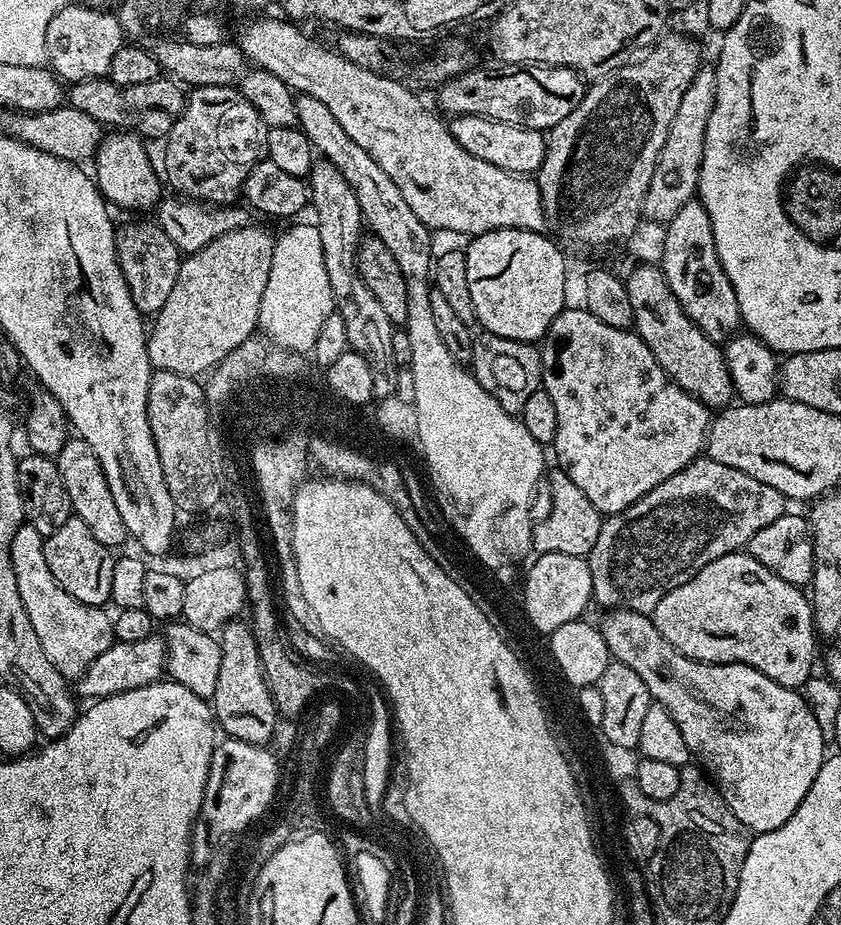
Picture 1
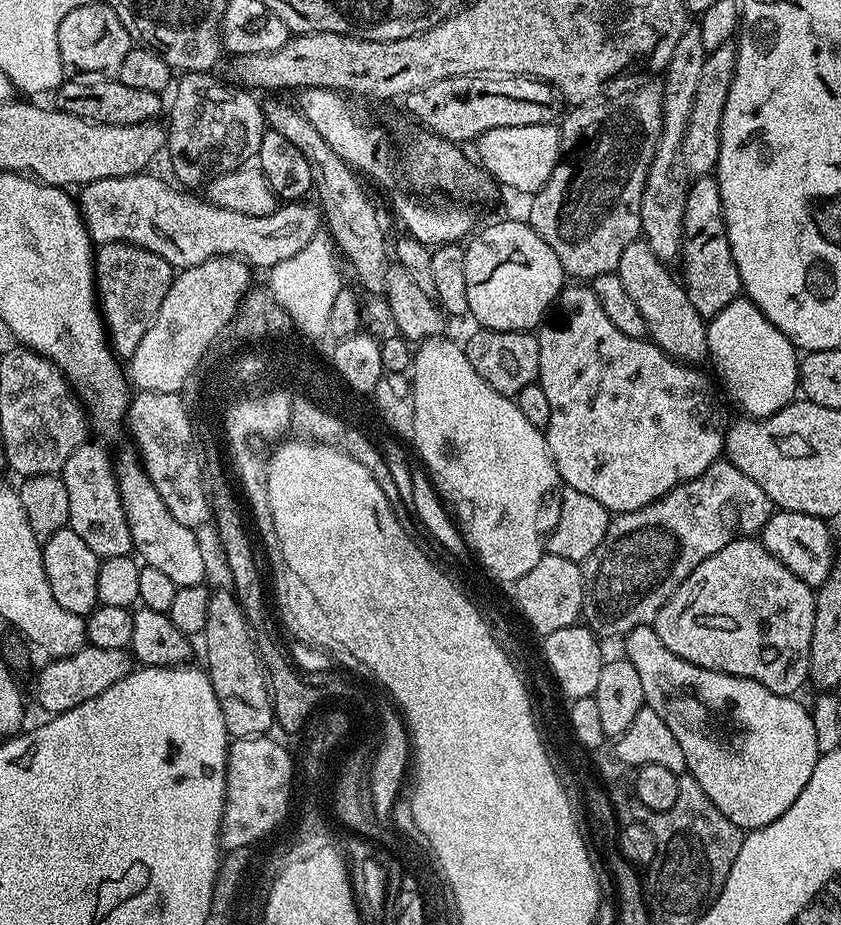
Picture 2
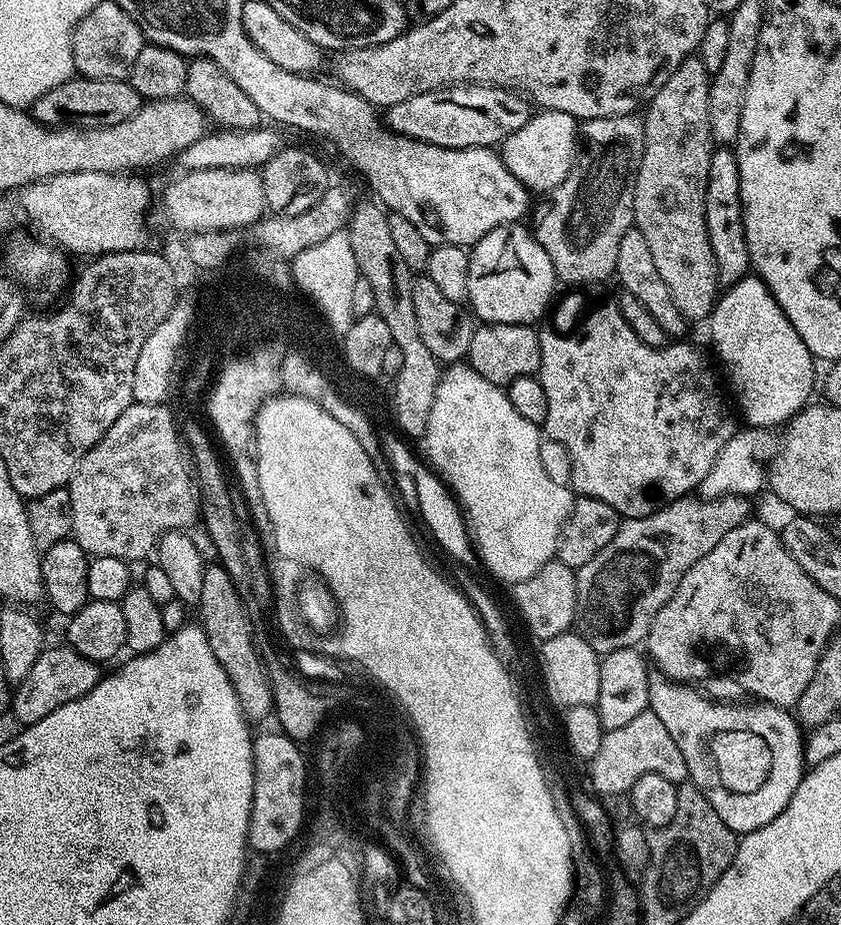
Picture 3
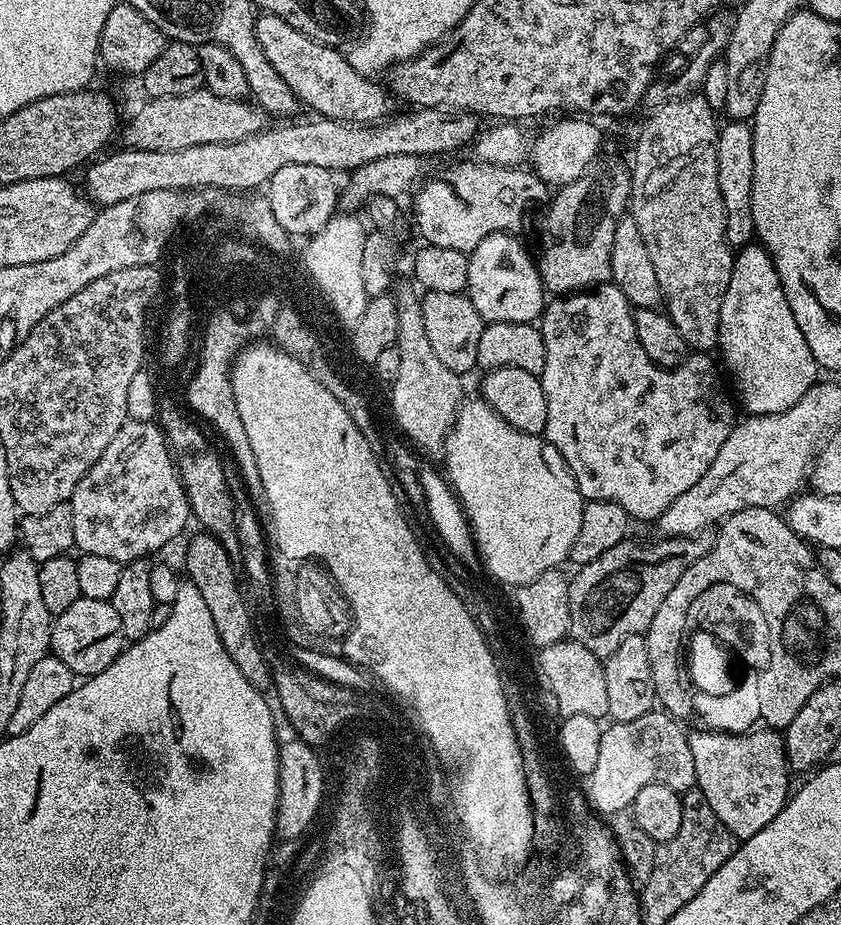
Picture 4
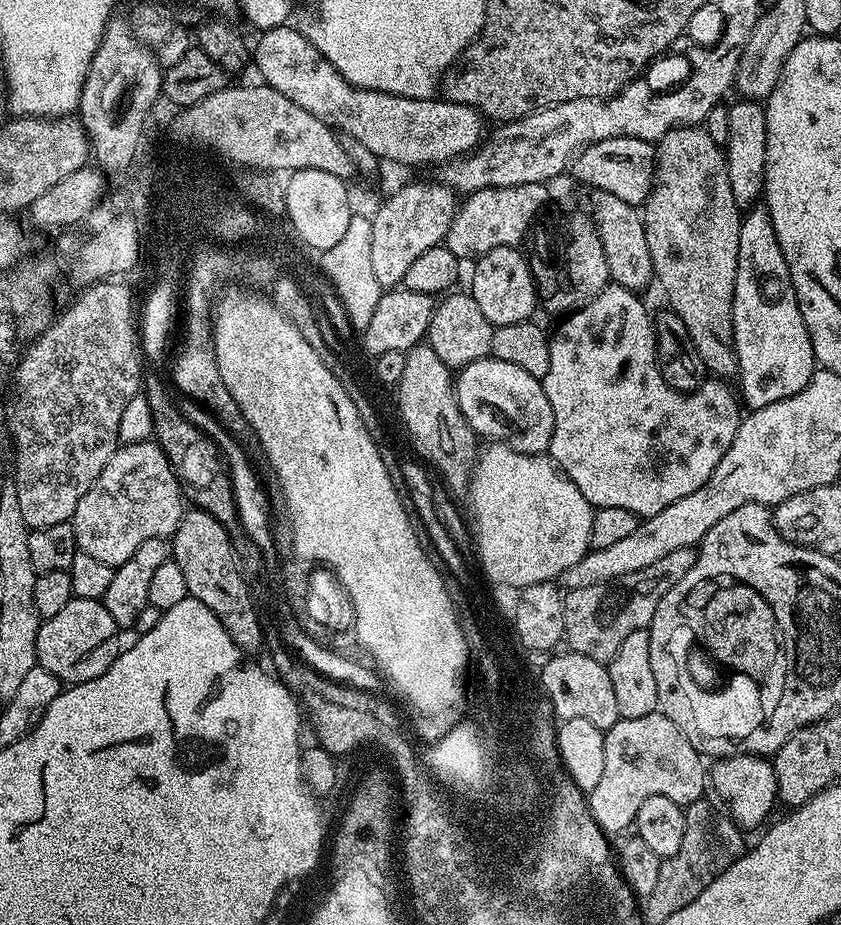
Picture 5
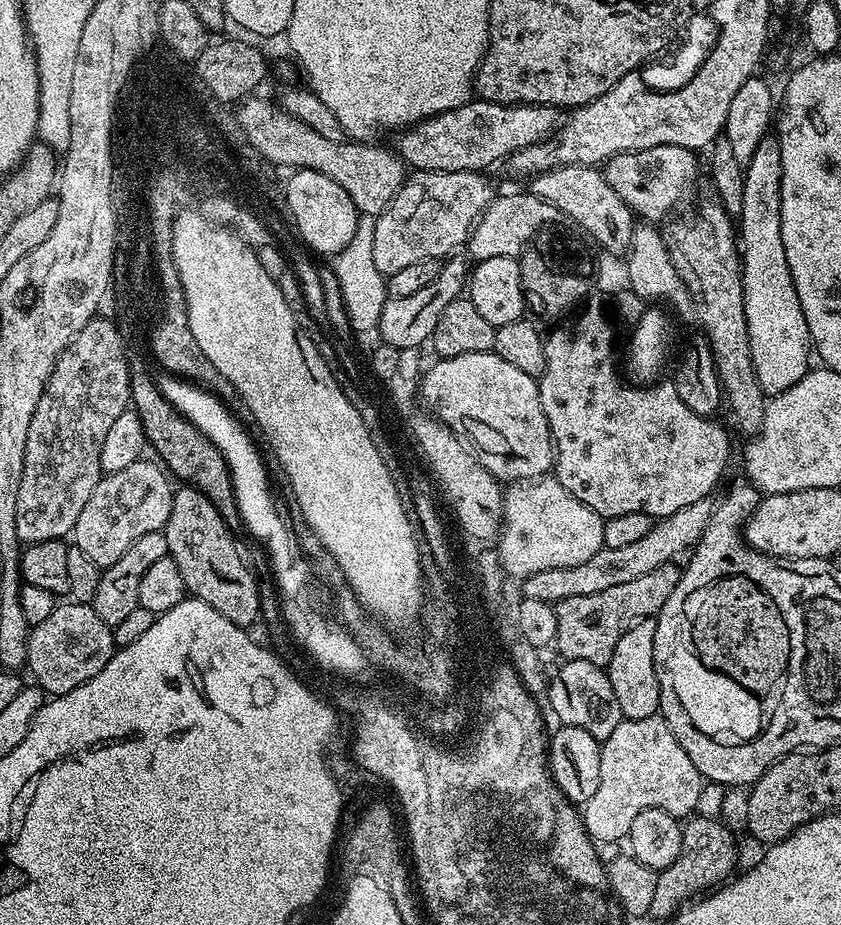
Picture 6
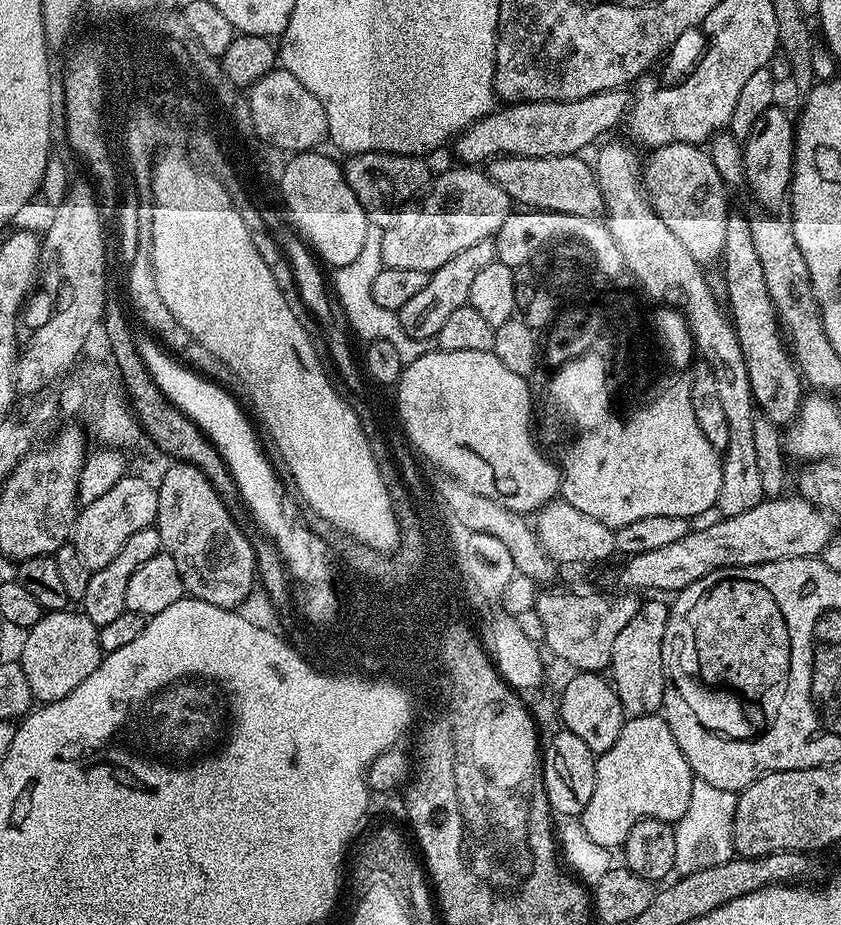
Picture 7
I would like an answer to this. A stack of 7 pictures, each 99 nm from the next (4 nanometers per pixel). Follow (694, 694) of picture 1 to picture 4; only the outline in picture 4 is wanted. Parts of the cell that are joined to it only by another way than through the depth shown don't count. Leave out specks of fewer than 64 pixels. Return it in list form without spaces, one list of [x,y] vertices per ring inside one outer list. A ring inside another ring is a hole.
[[[701,730],[702,732],[688,732],[690,754],[694,758],[694,774],[696,787],[702,794],[706,794],[706,802],[710,802],[714,814],[722,821],[722,826],[730,830],[737,841],[749,840],[762,826],[766,826],[783,810],[790,799],[788,788],[788,758],[784,755],[784,742],[781,733],[776,730],[751,730],[746,732],[718,732]]]

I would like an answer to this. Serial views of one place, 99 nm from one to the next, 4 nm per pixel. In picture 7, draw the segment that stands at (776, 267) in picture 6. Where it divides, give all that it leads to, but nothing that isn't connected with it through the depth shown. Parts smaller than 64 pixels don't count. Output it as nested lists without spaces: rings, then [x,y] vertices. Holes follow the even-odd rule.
[[[769,110],[750,126],[750,134],[743,140],[742,147],[744,150],[744,184],[746,188],[752,191],[752,196],[761,204],[761,209],[776,210],[780,203],[785,203],[792,187],[792,153],[794,151],[794,124],[784,112]]]

